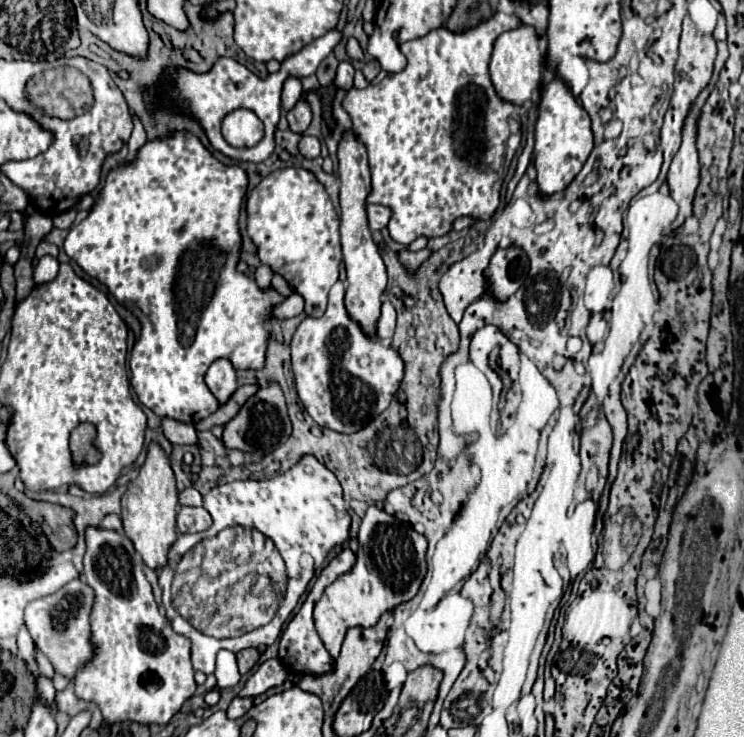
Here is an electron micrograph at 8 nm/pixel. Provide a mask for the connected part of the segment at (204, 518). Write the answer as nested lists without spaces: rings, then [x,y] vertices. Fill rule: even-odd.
[[[181,507],[177,519],[179,519],[179,533],[199,533],[213,525],[211,515],[203,507]]]

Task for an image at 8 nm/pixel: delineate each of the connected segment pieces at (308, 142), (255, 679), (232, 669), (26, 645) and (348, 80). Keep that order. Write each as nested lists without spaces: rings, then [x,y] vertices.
[[[303,135],[301,141],[299,141],[299,151],[301,151],[303,157],[307,157],[307,159],[315,159],[315,157],[319,157],[319,153],[321,153],[321,143],[319,143],[317,137]]]
[[[267,659],[265,663],[259,665],[259,669],[247,679],[243,689],[239,691],[239,697],[257,697],[265,693],[267,689],[281,685],[287,677],[287,669],[283,667],[281,659]]]
[[[219,651],[217,655],[217,669],[215,669],[215,677],[217,677],[217,687],[225,689],[225,687],[233,687],[239,683],[239,671],[237,671],[237,661],[235,661],[235,653],[231,651]]]
[[[21,627],[21,631],[19,631],[19,635],[17,635],[17,653],[19,653],[19,657],[25,661],[25,665],[27,665],[27,671],[29,673],[33,673],[35,677],[39,677],[41,675],[41,669],[39,669],[39,663],[37,663],[37,659],[35,659],[35,645],[33,645],[33,639],[31,639],[31,635],[29,635],[29,631],[25,631],[25,627]]]
[[[347,61],[339,63],[337,77],[335,77],[337,87],[341,87],[341,89],[351,89],[351,87],[353,87],[353,73],[355,73],[355,69],[353,69],[351,63],[347,63]]]

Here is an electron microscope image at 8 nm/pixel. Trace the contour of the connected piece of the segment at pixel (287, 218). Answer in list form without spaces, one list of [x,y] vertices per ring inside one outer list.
[[[285,167],[269,173],[247,197],[247,233],[257,247],[257,255],[263,265],[269,265],[273,273],[279,273],[289,287],[293,287],[305,299],[305,313],[317,317],[325,313],[327,293],[339,279],[341,245],[339,245],[339,215],[317,177],[307,169]]]

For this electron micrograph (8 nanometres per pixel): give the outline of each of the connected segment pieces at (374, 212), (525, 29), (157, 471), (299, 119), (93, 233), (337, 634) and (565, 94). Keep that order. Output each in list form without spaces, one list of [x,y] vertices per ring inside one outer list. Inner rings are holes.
[[[367,205],[367,219],[369,219],[369,227],[373,231],[387,227],[389,219],[391,219],[391,209],[385,205]]]
[[[521,25],[517,29],[501,33],[493,45],[489,73],[491,73],[495,91],[501,99],[511,101],[515,105],[521,105],[523,101],[527,101],[531,93],[541,85],[541,77],[543,77],[543,53],[539,49],[539,37],[535,27]]]
[[[149,445],[147,459],[137,475],[137,479],[129,485],[125,495],[121,497],[121,521],[127,537],[133,541],[137,553],[151,569],[163,569],[167,563],[167,555],[171,545],[177,541],[177,487],[171,463],[167,461],[163,449],[159,445]]]
[[[305,99],[297,101],[295,107],[287,113],[287,121],[289,121],[289,129],[295,133],[303,133],[309,123],[311,123],[311,107]]]
[[[177,131],[173,133],[173,137],[169,137],[167,141],[149,141],[139,149],[137,159],[133,161],[133,165],[121,167],[117,171],[111,171],[107,175],[105,187],[97,199],[97,203],[93,205],[91,213],[87,215],[87,219],[83,219],[79,225],[73,225],[67,239],[65,239],[65,253],[91,277],[97,277],[101,283],[105,283],[111,291],[111,295],[123,303],[125,307],[129,307],[141,321],[143,329],[141,329],[141,337],[135,343],[131,357],[129,357],[129,369],[131,369],[131,385],[139,397],[139,401],[149,407],[153,413],[157,413],[159,417],[171,417],[183,423],[199,423],[201,419],[209,417],[211,413],[215,413],[219,409],[219,401],[211,393],[207,385],[205,385],[205,373],[209,369],[209,365],[219,359],[219,357],[227,357],[231,359],[231,363],[235,365],[235,369],[261,369],[263,361],[265,361],[265,345],[267,345],[267,337],[269,331],[265,329],[265,319],[267,315],[271,315],[271,307],[281,303],[283,297],[269,289],[269,291],[261,291],[255,283],[255,279],[249,277],[239,277],[235,267],[239,261],[239,253],[241,253],[241,233],[239,233],[239,209],[241,209],[241,201],[245,197],[247,191],[247,173],[233,165],[233,167],[225,167],[223,163],[219,163],[203,145],[197,137],[185,133],[185,131]],[[153,259],[155,265],[151,269],[145,267],[145,261]]]
[[[369,507],[359,527],[359,551],[351,571],[339,575],[323,593],[313,612],[315,627],[325,648],[337,659],[347,629],[373,627],[385,611],[393,611],[403,601],[417,595],[427,573],[427,539],[409,523],[387,515],[383,509]]]
[[[555,77],[543,87],[543,97],[539,103],[539,117],[535,125],[535,169],[537,169],[537,187],[541,195],[553,195],[571,185],[587,157],[593,151],[593,133],[587,111],[571,95],[569,87]]]

